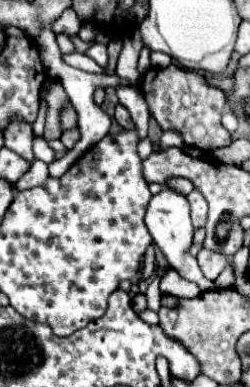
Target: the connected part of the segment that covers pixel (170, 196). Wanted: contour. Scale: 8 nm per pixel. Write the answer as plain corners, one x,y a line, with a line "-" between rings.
166,186
162,192
154,194
148,202
148,210
146,210
146,218
144,218
154,244
164,252
168,266
174,268
180,276
184,276
186,280
192,280
200,286
201,290
217,290
214,282
210,282
208,278
204,278
204,274
200,272
200,266
196,262
194,256
188,254
188,248
192,244
192,234
194,234
194,226
190,220
190,208
188,208
188,198
176,190
172,190
170,186

